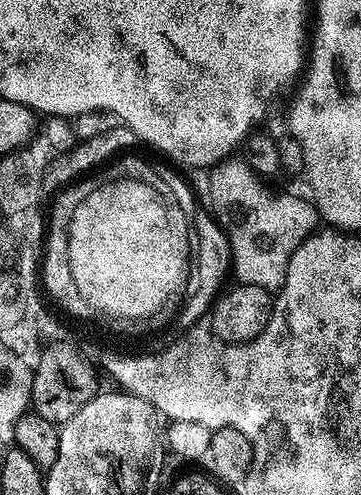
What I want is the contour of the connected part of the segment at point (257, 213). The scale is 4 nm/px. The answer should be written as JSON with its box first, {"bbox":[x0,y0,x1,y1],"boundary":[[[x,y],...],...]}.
{"bbox":[210,157,321,293],"boundary":[[[232,157],[224,162],[215,164],[210,168],[211,175],[211,207],[214,218],[218,220],[228,237],[231,246],[231,271],[236,280],[245,285],[257,285],[272,293],[278,292],[279,286],[285,281],[285,273],[289,265],[289,257],[311,236],[312,231],[320,226],[321,216],[314,204],[295,195],[285,195],[281,199],[274,199],[271,191],[266,187],[264,180],[255,174],[250,162]]]}

